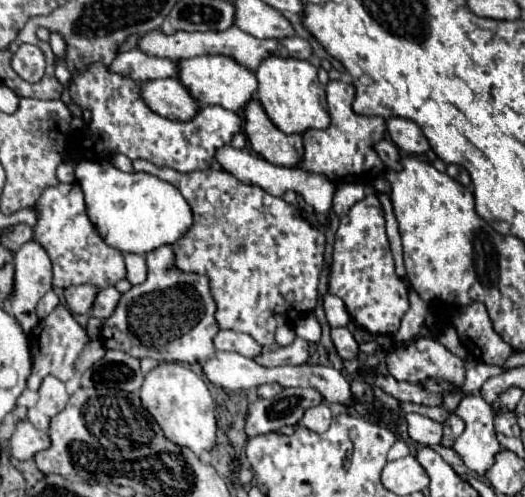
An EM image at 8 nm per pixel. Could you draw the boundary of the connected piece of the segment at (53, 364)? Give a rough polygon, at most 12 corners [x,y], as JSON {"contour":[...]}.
{"contour":[[66,306],[40,322],[30,336],[32,374],[38,390],[44,376],[66,382],[88,342],[86,330]]}

